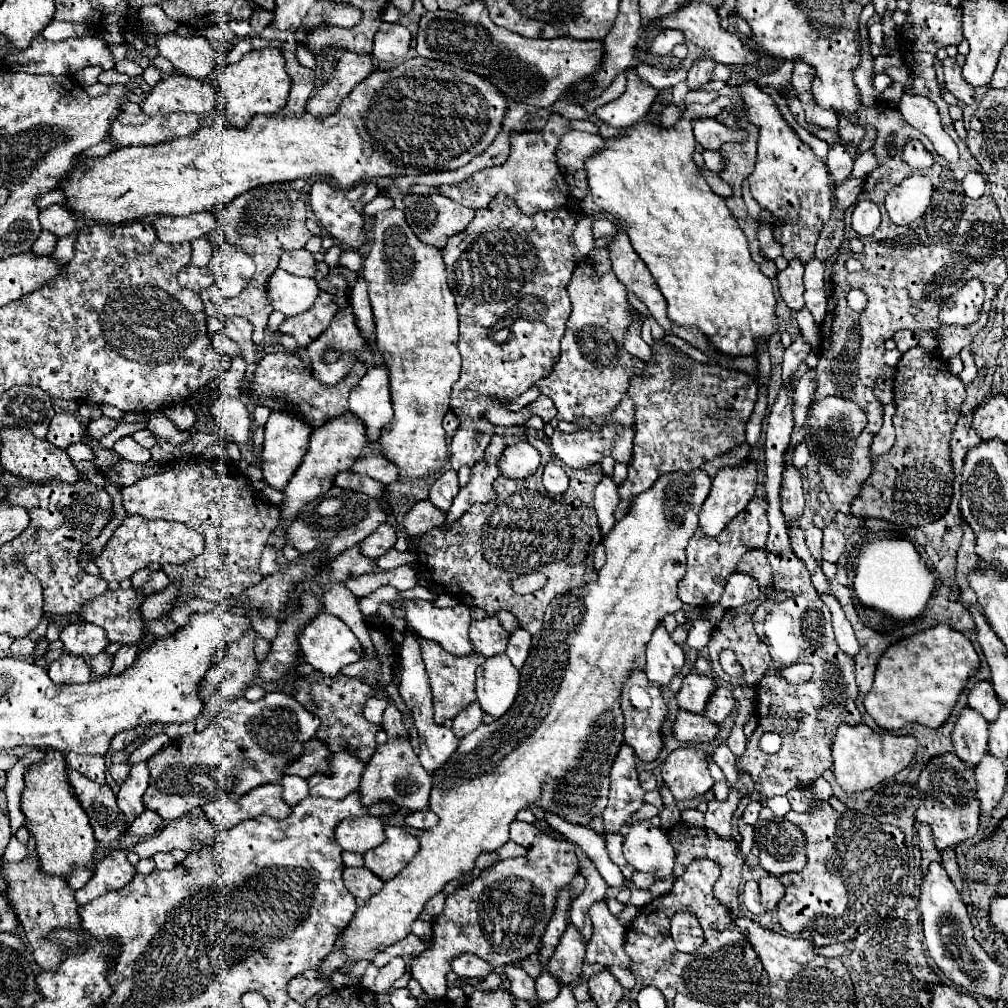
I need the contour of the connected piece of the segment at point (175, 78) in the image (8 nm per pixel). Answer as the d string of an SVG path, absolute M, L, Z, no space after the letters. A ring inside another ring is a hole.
M167 75L159 81L145 99L139 103L143 113L161 115L173 111L193 111L193 113L209 113L217 105L217 91L201 79L191 79L185 75Z

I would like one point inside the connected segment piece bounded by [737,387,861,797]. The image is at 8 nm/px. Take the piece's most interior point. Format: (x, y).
(798, 630)

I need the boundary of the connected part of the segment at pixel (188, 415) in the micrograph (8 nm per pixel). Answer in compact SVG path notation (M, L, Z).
M175 405L175 407L169 407L163 411L179 429L191 429L193 423L197 421L195 413L187 407L187 405Z

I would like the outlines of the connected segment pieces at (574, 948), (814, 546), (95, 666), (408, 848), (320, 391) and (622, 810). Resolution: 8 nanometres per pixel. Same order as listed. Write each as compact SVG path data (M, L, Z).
M569 923L567 931L563 933L555 949L555 955L547 965L547 969L561 979L561 985L577 983L577 975L581 973L581 965L585 959L585 949L587 949L587 941L581 939L579 929L575 929L573 923Z
M809 527L805 531L805 541L807 541L807 547L811 551L811 555L817 559L817 563L821 563L821 539L823 539L823 531L819 527Z
M99 653L99 655L95 655L95 657L89 659L89 667L91 667L97 675L105 675L105 673L111 669L111 661L113 661L111 655Z
M385 827L385 841L363 855L365 867L383 881L393 879L419 851L419 841L403 827Z
M277 351L277 353L269 353L269 355L261 357L261 361L255 367L253 385L251 385L249 393L251 393L253 401L263 399L263 403L269 409L295 411L297 415L305 417L311 427L321 427L331 417L343 415L349 409L349 391L359 383L359 379L365 375L365 371L367 371L367 367L363 363L359 363L341 383L337 383L333 387L325 387L311 375L309 367L305 367L305 363L301 361L301 357L297 353Z
M623 743L611 769L609 805L603 811L605 833L617 833L623 823L643 805L643 795L645 791L641 789L635 771L635 753Z

